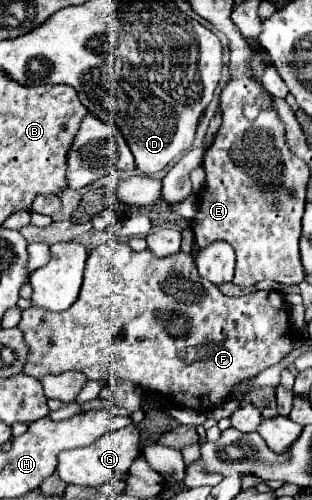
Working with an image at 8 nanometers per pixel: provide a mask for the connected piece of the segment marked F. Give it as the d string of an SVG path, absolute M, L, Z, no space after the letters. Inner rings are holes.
M110 239L108 243L102 243L98 245L88 261L86 261L86 269L84 269L84 283L82 283L82 289L80 289L80 295L76 299L76 303L66 309L66 311L60 311L60 313L50 313L50 311L44 311L44 309L38 309L38 307L30 307L22 313L22 321L18 325L20 331L24 331L24 339L30 347L28 351L28 359L26 359L26 365L24 365L24 373L26 375L32 375L36 379L48 375L48 373L64 373L64 371L80 371L84 373L88 379L96 379L96 381L104 381L108 385L116 383L118 379L122 381L130 381L146 391L154 391L154 393L162 393L162 395L168 395L172 399L176 399L178 403L186 405L186 407L192 407L196 411L202 411L202 413L208 413L212 411L214 407L210 405L220 405L224 403L230 395L232 395L232 389L244 381L244 379L250 379L250 377L256 377L260 371L276 365L292 347L294 347L294 337L290 333L290 319L288 319L288 305L282 301L280 293L278 291L256 291L256 293L250 293L250 295L242 295L242 297L226 297L224 293L220 293L220 289L214 285L214 283L208 283L204 279L200 279L198 271L196 271L196 265L194 265L194 259L192 255L186 255L186 253L176 253L176 255L170 255L170 257L156 257L152 251L144 249L140 253L132 251L128 247L128 243L122 243L118 239Z

